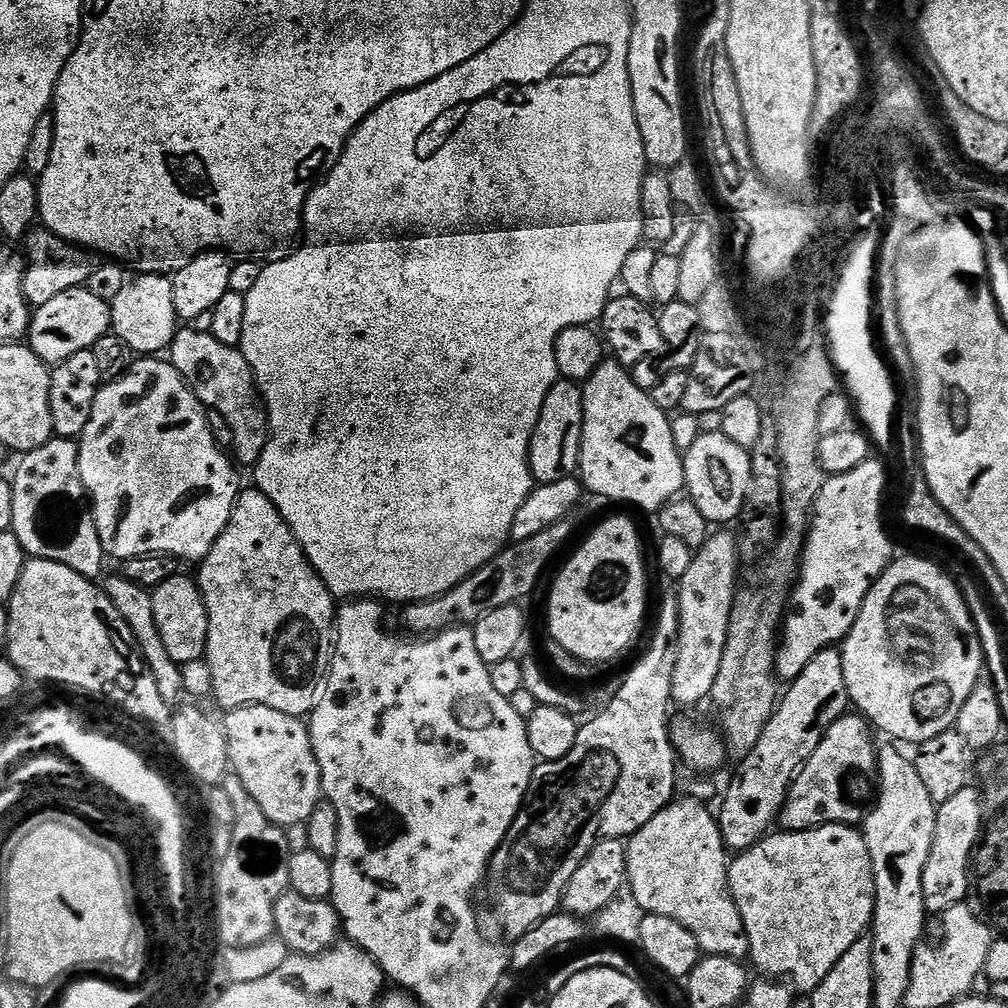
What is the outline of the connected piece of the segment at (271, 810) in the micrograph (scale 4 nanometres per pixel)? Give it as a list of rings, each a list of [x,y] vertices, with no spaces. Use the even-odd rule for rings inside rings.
[[[248,704],[245,708],[234,708],[225,716],[228,717],[223,717],[222,723],[226,730],[226,738],[228,739],[228,763],[231,771],[242,782],[242,786],[246,786],[250,798],[254,798],[254,802],[258,802],[258,806],[262,806],[262,814],[266,814],[266,818],[270,818],[270,822],[281,826],[289,826],[288,824],[303,825],[310,818],[314,806],[319,804],[322,799],[320,767],[318,766],[318,758],[312,749],[312,739],[308,733],[308,724],[301,717],[282,714],[278,710],[270,710],[270,706],[266,706],[265,704]]]

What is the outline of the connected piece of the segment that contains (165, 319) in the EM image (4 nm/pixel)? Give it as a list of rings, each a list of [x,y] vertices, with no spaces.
[[[140,276],[128,282],[110,302],[112,305],[111,331],[136,354],[160,354],[171,345],[178,331],[176,289],[173,281],[164,276]]]

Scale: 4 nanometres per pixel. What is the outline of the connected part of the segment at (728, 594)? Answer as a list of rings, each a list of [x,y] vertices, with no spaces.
[[[720,528],[695,551],[689,570],[678,581],[679,650],[675,678],[672,679],[672,699],[677,705],[692,706],[712,693],[729,634],[738,570],[737,535],[731,529]]]

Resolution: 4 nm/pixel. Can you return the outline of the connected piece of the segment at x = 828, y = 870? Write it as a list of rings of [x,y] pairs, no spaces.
[[[819,824],[816,828],[808,828],[804,832],[777,831],[769,834],[755,844],[739,853],[728,866],[728,888],[732,892],[734,902],[742,914],[742,926],[748,935],[748,956],[756,963],[756,968],[768,978],[783,978],[790,982],[793,989],[801,988],[804,994],[810,994],[830,970],[834,970],[834,962],[854,946],[869,931],[876,905],[876,887],[874,886],[874,870],[870,862],[870,850],[864,841],[863,831],[851,824]]]

